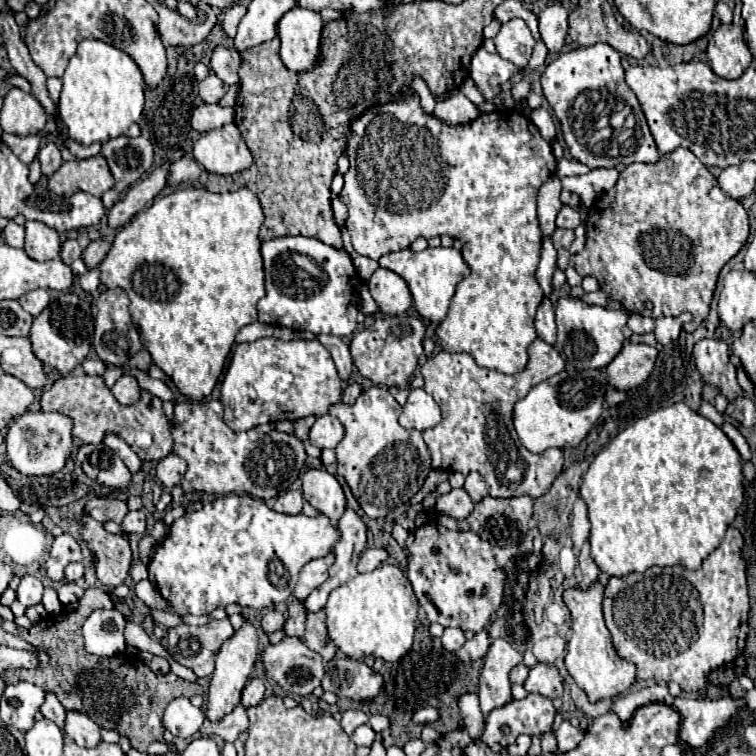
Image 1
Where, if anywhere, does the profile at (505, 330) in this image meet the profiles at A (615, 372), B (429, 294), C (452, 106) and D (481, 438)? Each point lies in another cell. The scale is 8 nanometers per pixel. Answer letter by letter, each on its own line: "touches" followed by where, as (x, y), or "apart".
A: apart
B: touches (457, 284)
C: touches (453, 124)
D: touches (491, 368)

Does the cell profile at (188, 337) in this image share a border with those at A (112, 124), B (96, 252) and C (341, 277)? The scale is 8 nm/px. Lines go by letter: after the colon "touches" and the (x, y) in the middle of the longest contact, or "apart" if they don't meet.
A: apart
B: touches (105, 256)
C: touches (263, 281)

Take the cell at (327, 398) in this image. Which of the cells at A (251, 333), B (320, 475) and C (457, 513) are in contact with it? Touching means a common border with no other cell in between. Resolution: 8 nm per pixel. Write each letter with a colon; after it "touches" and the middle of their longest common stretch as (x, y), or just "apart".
A: touches (253, 340)
B: apart
C: apart

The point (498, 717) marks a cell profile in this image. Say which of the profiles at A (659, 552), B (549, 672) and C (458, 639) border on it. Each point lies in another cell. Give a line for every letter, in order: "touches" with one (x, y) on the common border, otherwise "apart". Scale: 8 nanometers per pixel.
A: apart
B: touches (541, 694)
C: apart

